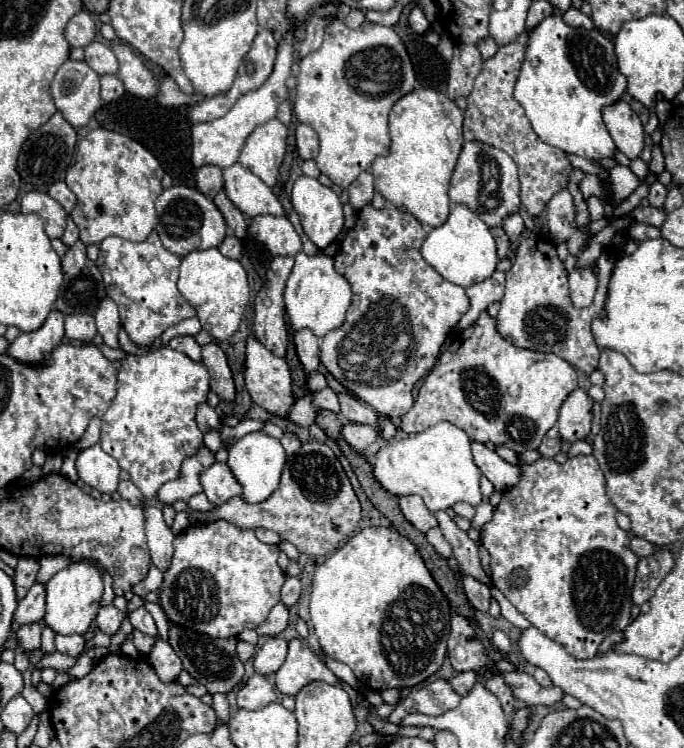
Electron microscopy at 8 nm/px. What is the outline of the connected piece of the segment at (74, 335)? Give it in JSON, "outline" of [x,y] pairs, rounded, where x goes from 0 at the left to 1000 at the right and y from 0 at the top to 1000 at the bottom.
{"outline":[[[121,418],[98,421],[95,424],[95,448],[101,453],[115,453],[115,456],[130,459],[142,448],[136,421],[121,421]]]}

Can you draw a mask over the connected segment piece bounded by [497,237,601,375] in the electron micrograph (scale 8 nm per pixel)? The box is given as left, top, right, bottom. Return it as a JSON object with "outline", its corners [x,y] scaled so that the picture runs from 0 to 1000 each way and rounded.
{"outline":[[[765,317],[759,322],[759,330],[753,336],[753,349],[747,360],[738,365],[741,378],[738,378],[738,394],[732,400],[732,413],[727,421],[727,440],[750,461],[765,464],[765,467],[779,467],[788,472],[808,472],[832,483],[841,493],[849,493],[852,499],[861,501],[873,493],[876,472],[879,472],[864,448],[864,426],[879,413],[852,413],[835,405],[826,352],[817,346],[811,332],[808,324],[791,318]]]}

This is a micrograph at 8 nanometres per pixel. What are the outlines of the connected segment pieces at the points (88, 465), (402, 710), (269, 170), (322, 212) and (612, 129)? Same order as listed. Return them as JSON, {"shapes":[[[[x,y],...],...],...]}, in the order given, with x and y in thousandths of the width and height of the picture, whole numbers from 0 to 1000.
{"shapes":[[[[136,595],[115,606],[113,632],[133,654],[162,662],[171,654],[177,624],[159,606],[148,600],[148,595]]],[[[639,908],[621,918],[613,918],[610,924],[598,926],[595,934],[583,937],[580,945],[575,948],[569,964],[572,967],[586,967],[586,961],[598,953],[618,953],[618,956],[648,956],[671,943],[671,929],[659,924],[659,916],[651,908]]],[[[408,159],[376,167],[352,199],[349,218],[370,229],[393,250],[405,245],[408,223],[417,210],[420,170]]],[[[440,234],[425,258],[428,279],[440,290],[443,309],[466,336],[481,330],[501,306],[501,274],[484,250]]],[[[905,132],[896,140],[882,143],[882,162],[899,189],[899,197],[920,213],[931,213],[943,194],[943,183],[940,167],[920,138],[914,132]]]]}

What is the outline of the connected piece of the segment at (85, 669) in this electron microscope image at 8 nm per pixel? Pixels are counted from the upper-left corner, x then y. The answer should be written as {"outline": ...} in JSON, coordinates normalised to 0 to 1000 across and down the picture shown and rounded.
{"outline":[[[121,872],[114,880],[113,886],[104,893],[104,896],[99,896],[104,910],[124,905],[124,902],[133,897],[136,890],[137,884],[129,878],[126,872]]]}

